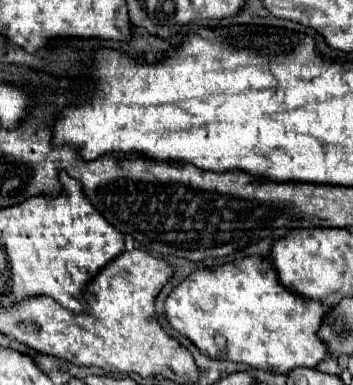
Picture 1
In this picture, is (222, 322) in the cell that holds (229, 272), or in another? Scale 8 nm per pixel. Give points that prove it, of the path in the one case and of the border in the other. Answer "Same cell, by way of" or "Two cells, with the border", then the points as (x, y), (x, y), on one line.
Same cell, by way of (236, 307)

